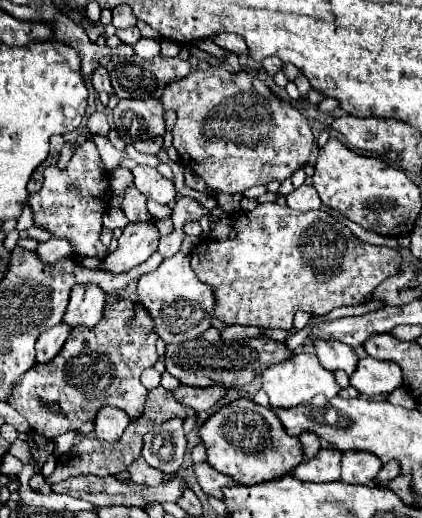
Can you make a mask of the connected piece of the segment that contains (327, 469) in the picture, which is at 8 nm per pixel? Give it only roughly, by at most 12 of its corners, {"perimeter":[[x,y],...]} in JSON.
{"perimeter":[[320,449],[292,475],[302,481],[338,481],[338,449]]}

